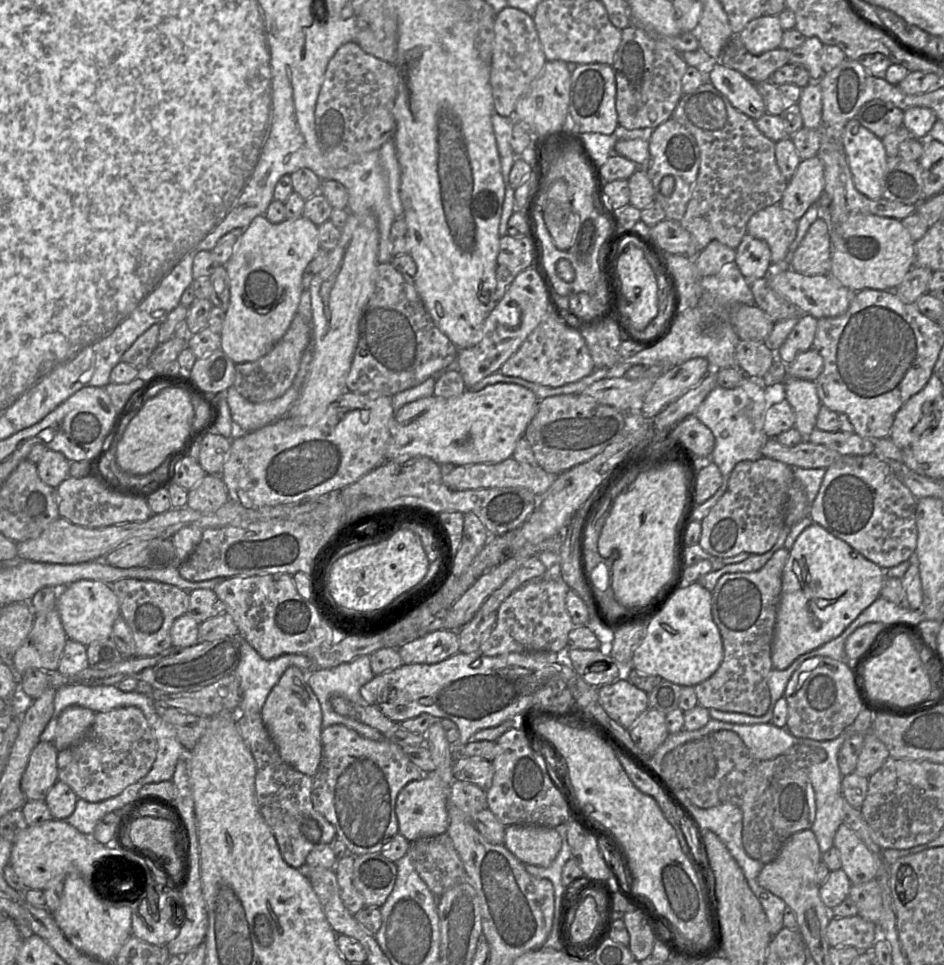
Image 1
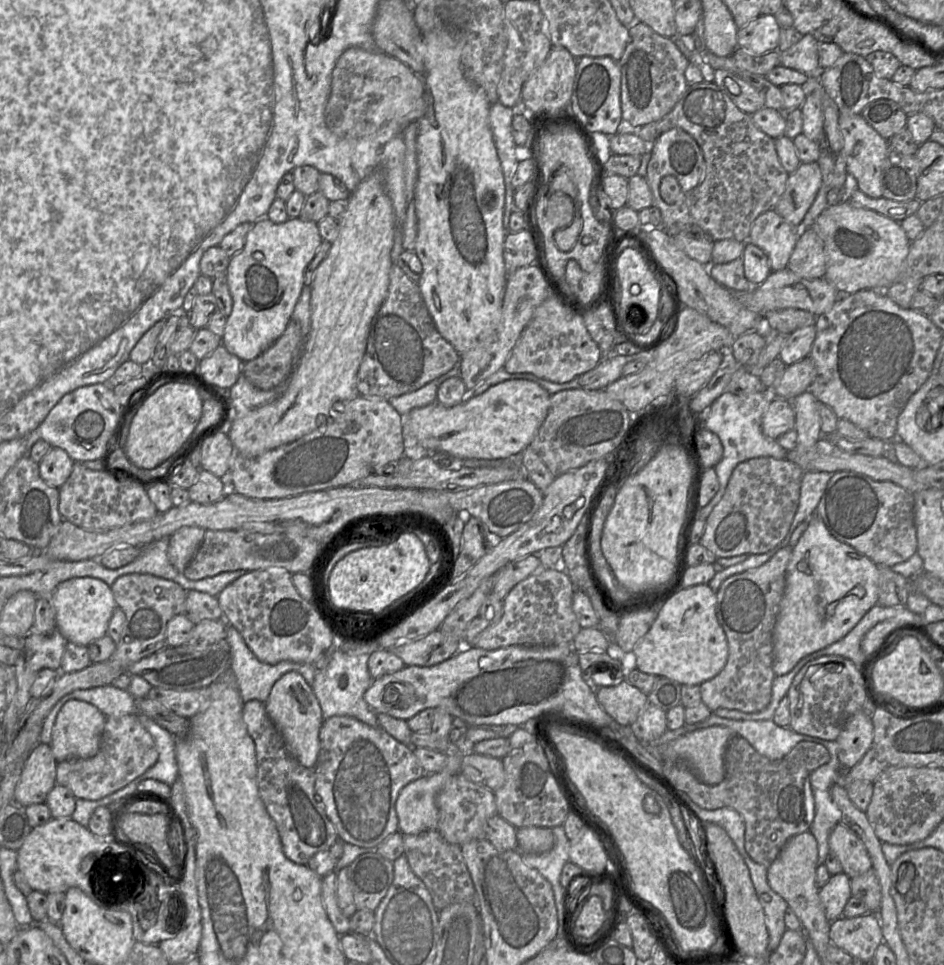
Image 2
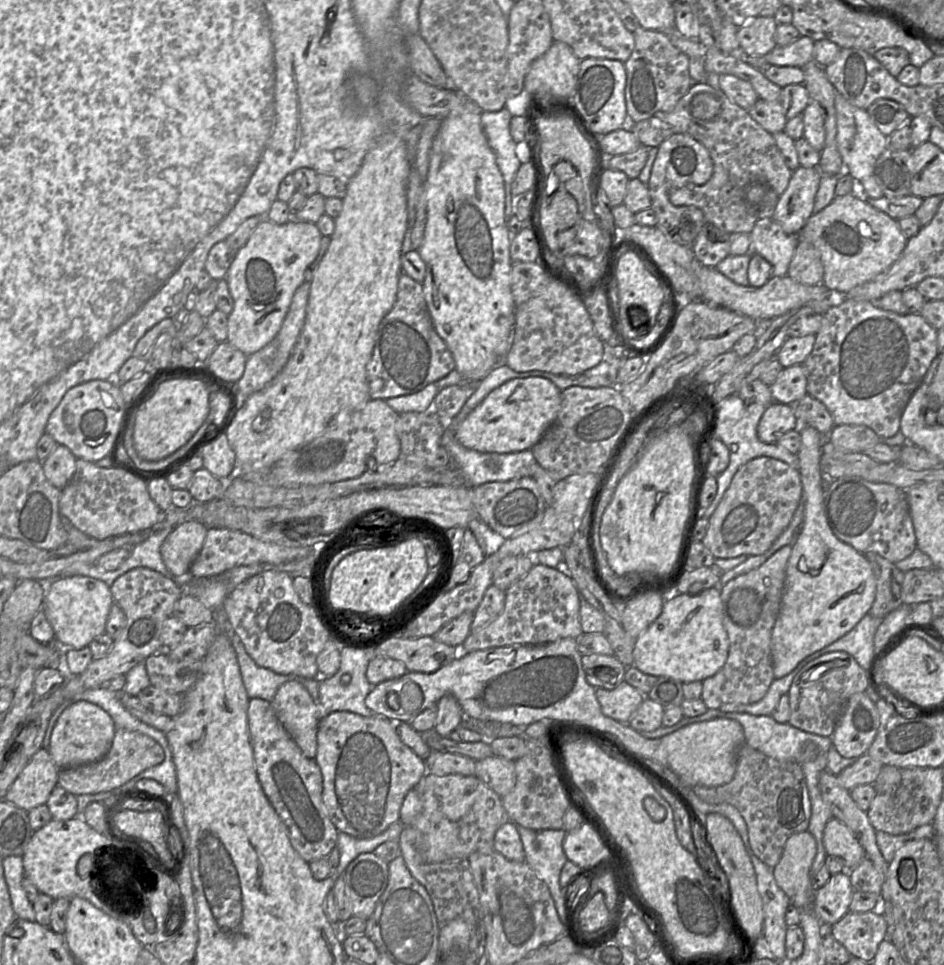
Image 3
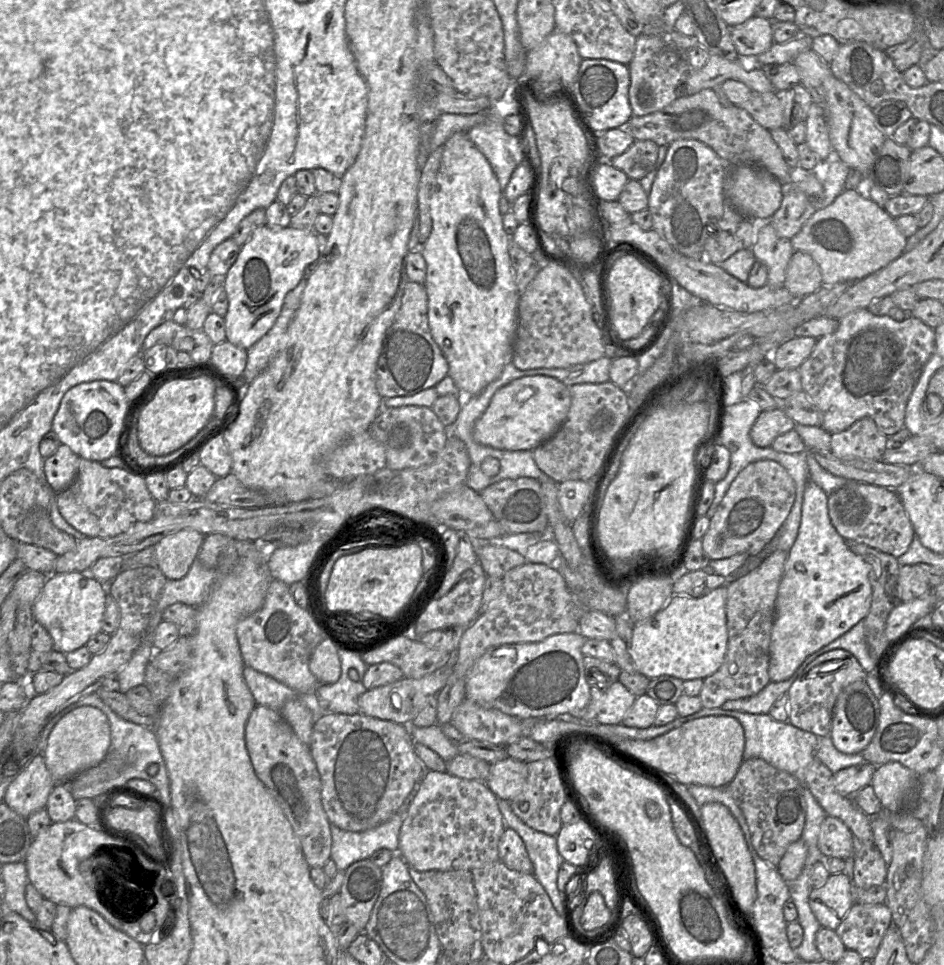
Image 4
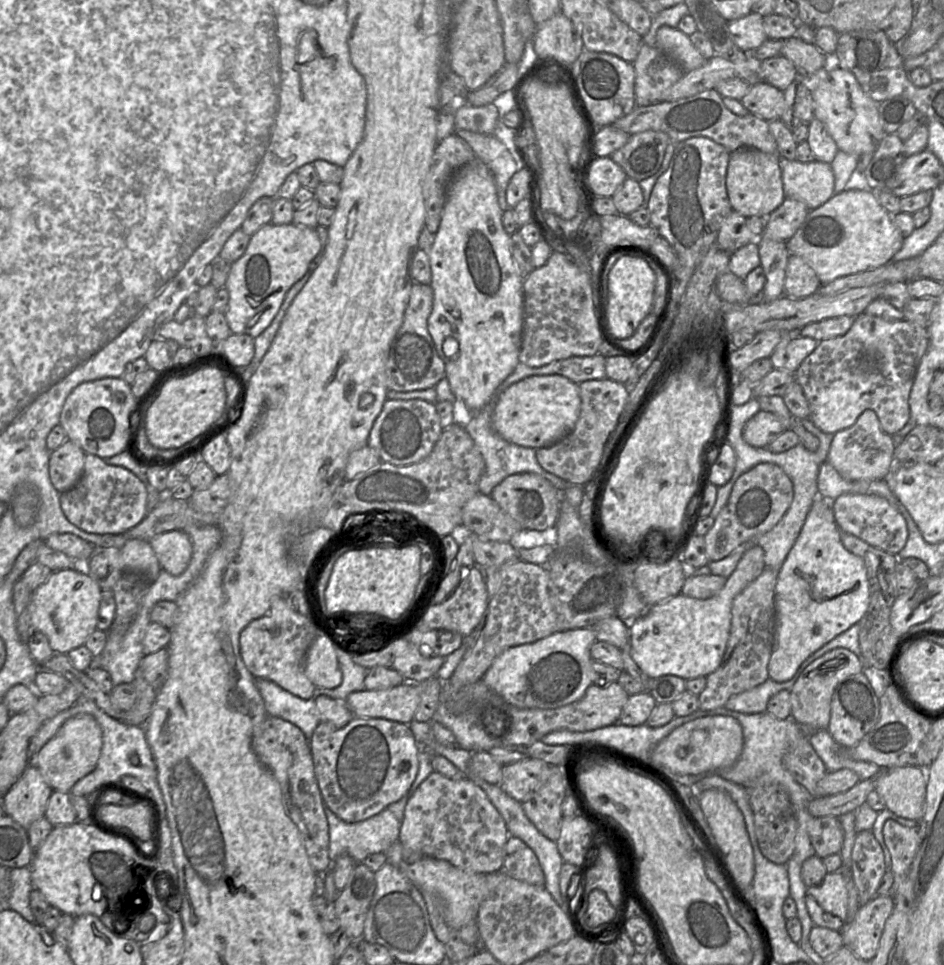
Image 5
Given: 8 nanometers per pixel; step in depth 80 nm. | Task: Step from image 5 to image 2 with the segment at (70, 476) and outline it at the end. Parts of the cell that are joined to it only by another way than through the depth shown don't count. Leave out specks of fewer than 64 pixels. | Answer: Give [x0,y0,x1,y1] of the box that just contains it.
[39,447,74,488]

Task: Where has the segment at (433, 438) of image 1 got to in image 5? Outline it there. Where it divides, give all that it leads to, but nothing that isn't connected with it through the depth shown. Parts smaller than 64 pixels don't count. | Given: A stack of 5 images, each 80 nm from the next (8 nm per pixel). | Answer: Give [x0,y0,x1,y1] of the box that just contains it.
[492,375,581,449]

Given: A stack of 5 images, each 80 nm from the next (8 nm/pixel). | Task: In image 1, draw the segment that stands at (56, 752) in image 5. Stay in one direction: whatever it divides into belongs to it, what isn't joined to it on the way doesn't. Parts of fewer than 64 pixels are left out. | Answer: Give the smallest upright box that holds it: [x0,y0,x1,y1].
[53,705,95,752]

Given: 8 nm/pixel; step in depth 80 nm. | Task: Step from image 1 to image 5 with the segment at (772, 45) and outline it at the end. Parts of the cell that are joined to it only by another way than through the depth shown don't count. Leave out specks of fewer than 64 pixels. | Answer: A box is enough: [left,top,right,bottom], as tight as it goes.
[727,12,767,52]

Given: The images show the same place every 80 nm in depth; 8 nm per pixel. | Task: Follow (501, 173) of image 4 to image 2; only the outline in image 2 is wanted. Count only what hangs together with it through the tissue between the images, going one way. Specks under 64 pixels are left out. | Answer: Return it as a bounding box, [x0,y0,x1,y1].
[489,102,518,186]

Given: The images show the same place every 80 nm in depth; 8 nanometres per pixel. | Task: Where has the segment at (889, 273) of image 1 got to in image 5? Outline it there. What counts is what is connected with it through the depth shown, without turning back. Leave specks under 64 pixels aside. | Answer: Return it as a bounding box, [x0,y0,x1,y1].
[786,189,904,285]

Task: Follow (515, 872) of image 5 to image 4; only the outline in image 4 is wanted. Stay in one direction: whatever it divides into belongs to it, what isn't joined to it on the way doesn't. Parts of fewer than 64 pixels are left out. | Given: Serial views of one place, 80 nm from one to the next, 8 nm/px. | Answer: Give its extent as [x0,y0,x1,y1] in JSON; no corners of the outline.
[498,828,534,875]

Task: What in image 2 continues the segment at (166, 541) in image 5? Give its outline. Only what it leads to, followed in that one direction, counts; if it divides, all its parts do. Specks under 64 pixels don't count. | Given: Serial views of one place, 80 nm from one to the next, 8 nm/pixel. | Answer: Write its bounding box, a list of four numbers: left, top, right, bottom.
[168,526,205,572]

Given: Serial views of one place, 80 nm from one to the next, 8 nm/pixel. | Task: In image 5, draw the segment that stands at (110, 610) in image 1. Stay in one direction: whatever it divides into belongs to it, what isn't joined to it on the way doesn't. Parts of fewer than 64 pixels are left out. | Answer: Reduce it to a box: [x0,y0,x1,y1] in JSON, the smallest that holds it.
[27,568,102,654]

